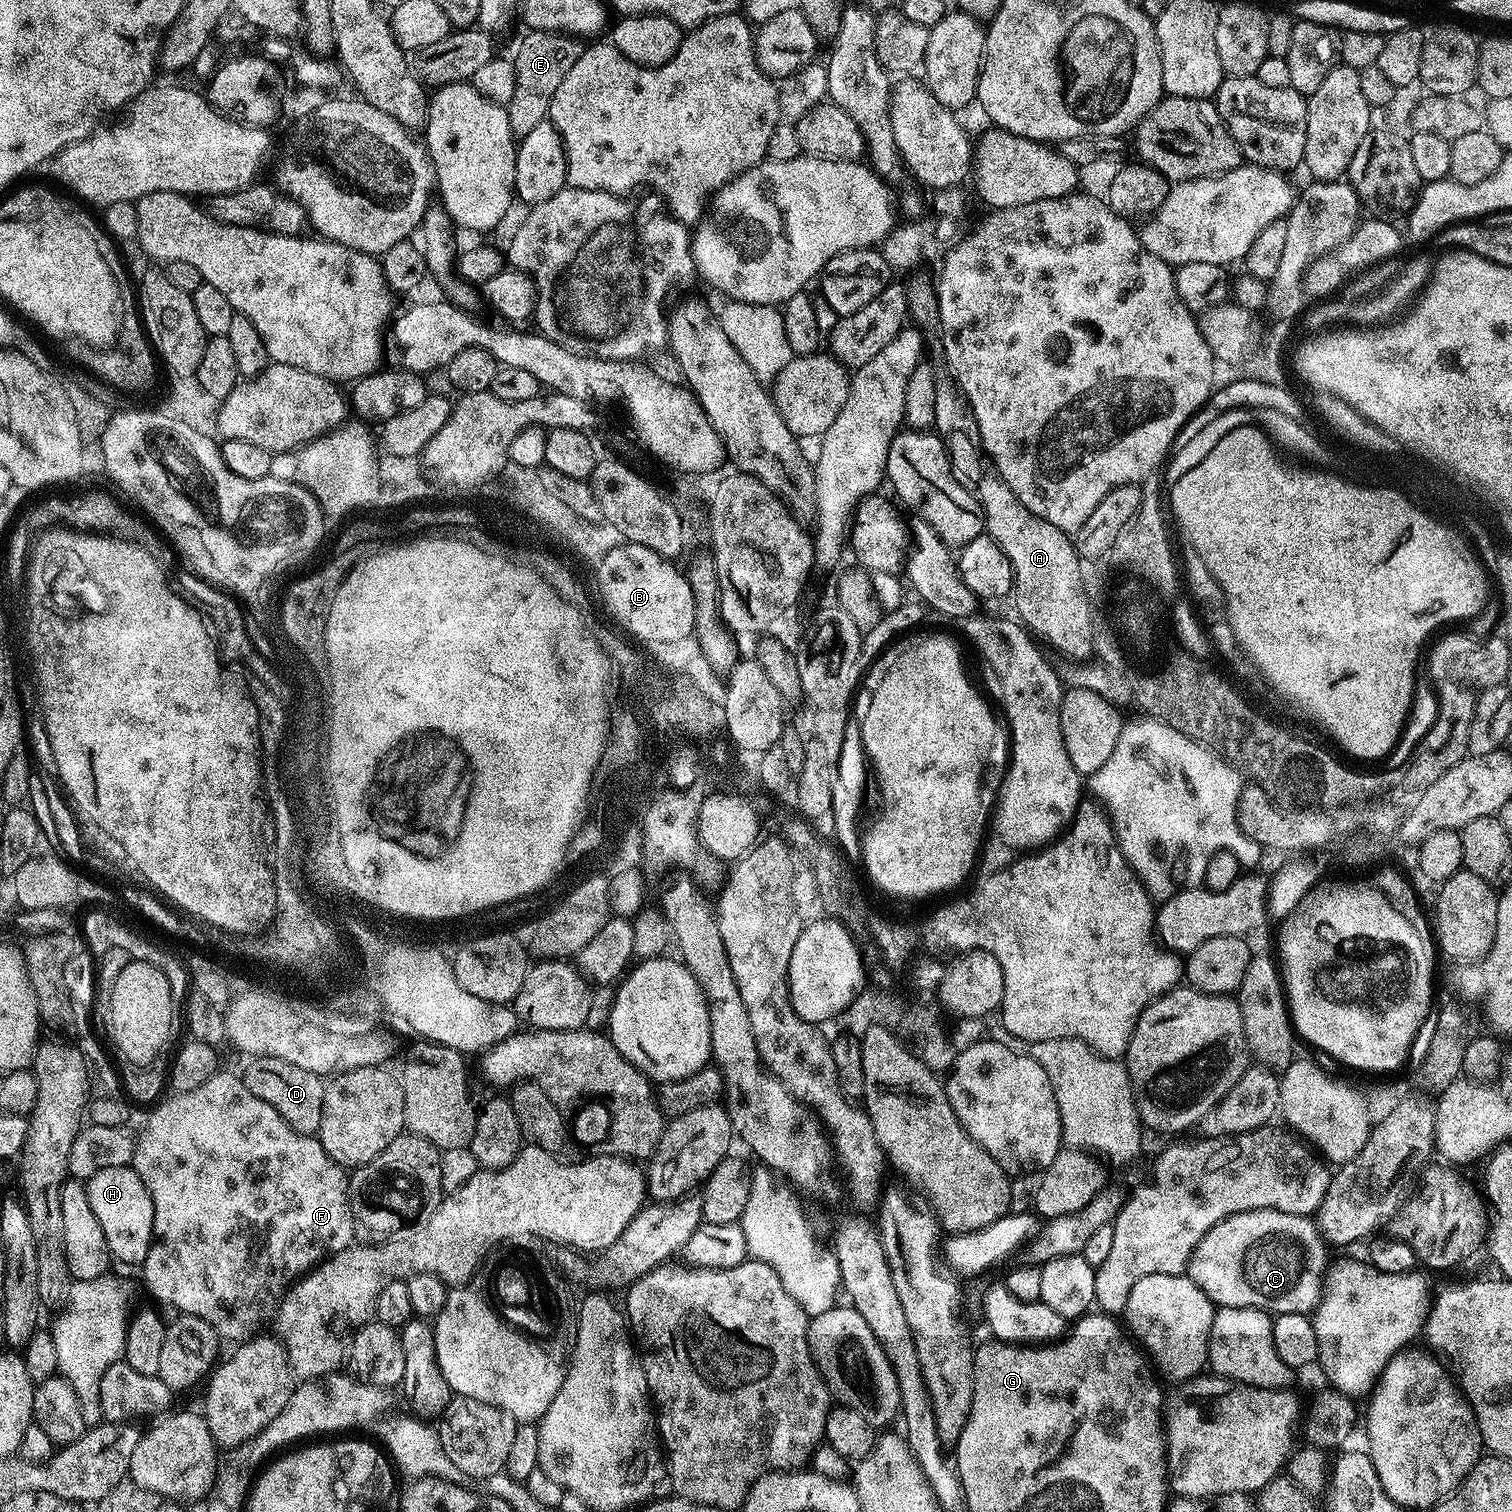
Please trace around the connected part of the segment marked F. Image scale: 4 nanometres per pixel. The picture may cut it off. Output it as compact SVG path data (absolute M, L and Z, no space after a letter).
M224 1070L217 1071L198 1090L178 1092L161 1099L149 1114L144 1129L139 1129L136 1137L136 1149L130 1167L142 1178L146 1190L150 1190L154 1202L154 1226L152 1227L152 1245L146 1254L142 1271L144 1280L148 1283L148 1292L156 1300L177 1308L177 1313L186 1316L197 1316L216 1331L221 1341L243 1342L265 1331L264 1323L275 1317L280 1310L280 1301L284 1299L288 1289L301 1276L312 1271L321 1260L351 1248L357 1239L358 1225L352 1215L352 1207L348 1201L348 1176L330 1154L321 1146L315 1135L306 1132L296 1132L270 1106L270 1102L262 1102L262 1098L254 1098L250 1090L246 1090L243 1079L239 1075L231 1076Z

